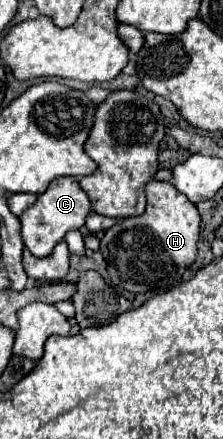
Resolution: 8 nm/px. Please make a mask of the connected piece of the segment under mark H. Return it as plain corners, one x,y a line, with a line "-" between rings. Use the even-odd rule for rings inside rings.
151,181
145,187
147,209
139,217
115,223
101,239
101,253
113,285
133,295
165,293
179,285
183,273
193,265
199,241
201,217
197,207
167,181

